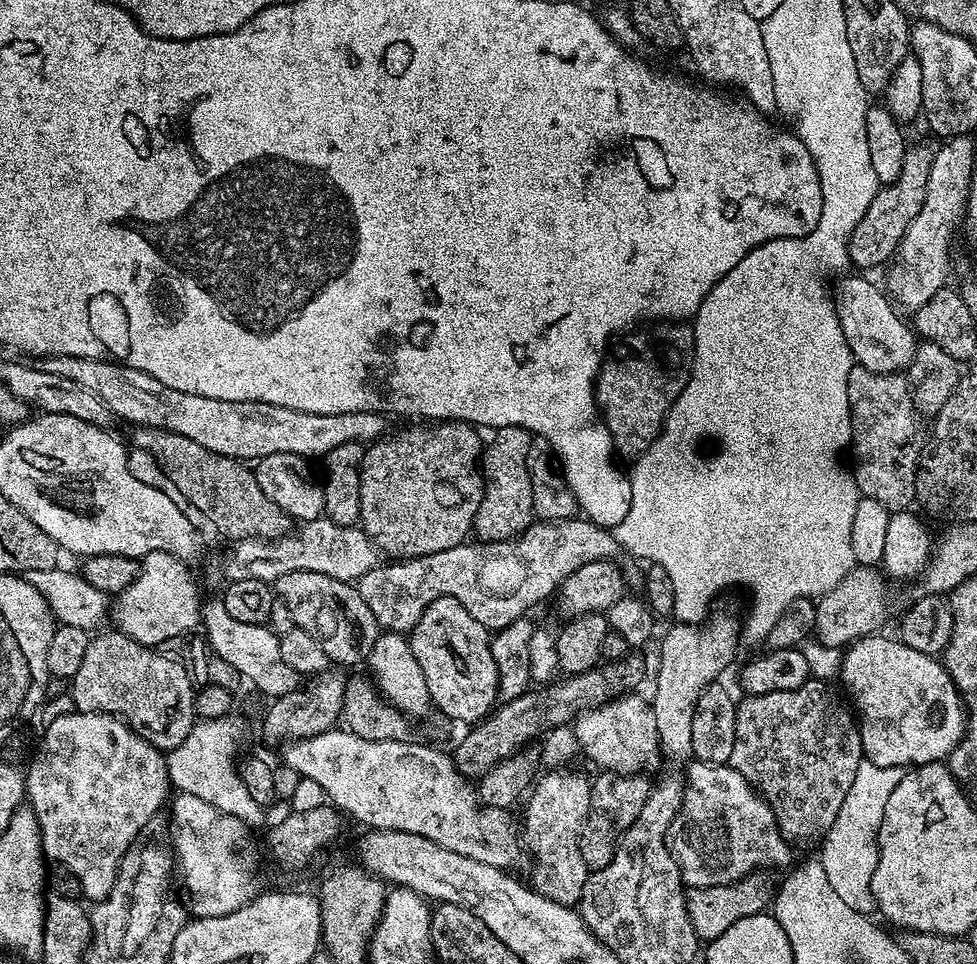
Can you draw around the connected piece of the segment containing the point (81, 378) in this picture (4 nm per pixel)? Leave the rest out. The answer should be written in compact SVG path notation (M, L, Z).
M45 356L39 361L42 372L62 374L62 378L70 378L70 382L78 382L98 394L108 407L113 417L129 420L132 426L160 427L162 430L174 431L198 442L207 450L218 454L232 456L243 462L255 462L262 456L289 452L305 458L322 458L334 446L342 446L342 442L375 442L385 435L385 417L378 412L351 412L350 414L310 414L302 410L290 410L286 406L274 406L266 402L222 402L218 398L202 398L198 394L182 394L182 390L170 390L158 378L150 378L142 370L134 370L129 364L122 364L115 359L95 360L94 358L74 358L73 356Z

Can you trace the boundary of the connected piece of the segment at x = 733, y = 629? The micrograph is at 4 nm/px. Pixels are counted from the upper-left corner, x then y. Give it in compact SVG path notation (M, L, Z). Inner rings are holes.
M709 615L701 624L673 623L673 628L664 636L660 644L660 665L656 668L656 697L651 697L650 707L654 714L654 722L660 739L660 750L665 757L672 760L693 759L690 742L690 726L694 722L694 710L702 690L721 679L720 675L732 664L736 656L736 647L742 644L742 624L732 616Z

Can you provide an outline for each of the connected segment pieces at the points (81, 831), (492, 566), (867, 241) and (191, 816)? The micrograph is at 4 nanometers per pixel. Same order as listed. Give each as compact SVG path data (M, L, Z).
M71 711L64 712L61 716L56 716L49 722L48 729L45 730L44 737L41 738L40 745L36 748L36 757L33 758L32 765L26 768L26 800L37 816L38 826L41 828L41 846L45 857L49 861L57 860L62 867L69 868L72 871L73 878L80 883L81 890L89 896L89 901L95 902L105 900L110 894L126 850L136 841L137 834L159 813L156 811L163 804L165 807L166 801L170 796L168 761L165 753L154 747L150 742L146 742L146 738L142 738L138 733L134 732L131 726L125 724L120 717L111 716L109 712Z
M587 518L533 522L525 532L512 540L475 543L465 542L452 549L442 550L441 553L386 562L390 564L381 563L361 576L358 587L362 602L370 606L370 614L374 614L377 625L389 632L408 634L435 599L449 596L457 599L482 626L489 630L499 630L528 614L535 604L542 603L551 592L553 595L560 583L574 574L574 570L578 570L578 566L586 566L586 562L595 560L612 560L615 552L618 552L615 535Z
M913 143L902 162L902 174L898 174L898 178L892 184L881 186L874 194L874 202L870 202L866 214L862 214L862 222L858 222L858 226L854 226L854 234L850 234L848 259L853 265L857 264L860 267L857 269L876 268L887 260L889 263L895 257L896 250L900 246L900 239L906 234L910 222L914 222L918 210L922 210L922 202L926 198L926 182L930 182L930 168L934 162L934 156L933 145Z
M183 790L177 791L171 797L170 808L171 804L170 847L174 853L175 867L179 875L180 872L184 875L184 888L188 891L187 911L197 920L218 918L222 914L230 914L246 906L255 896L260 895L262 885L252 877L247 862L240 857L240 847L244 844L244 831L246 831L244 821L238 819L237 816L219 812L214 806L210 806L210 802Z

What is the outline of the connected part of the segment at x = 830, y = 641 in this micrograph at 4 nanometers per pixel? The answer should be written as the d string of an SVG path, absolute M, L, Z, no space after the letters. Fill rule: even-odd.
M857 565L834 590L830 590L824 596L819 597L819 600L815 603L815 626L813 631L817 643L831 648L843 649L859 640L859 638L877 633L888 616L888 590L883 579L885 580L885 577L879 569L871 565Z

